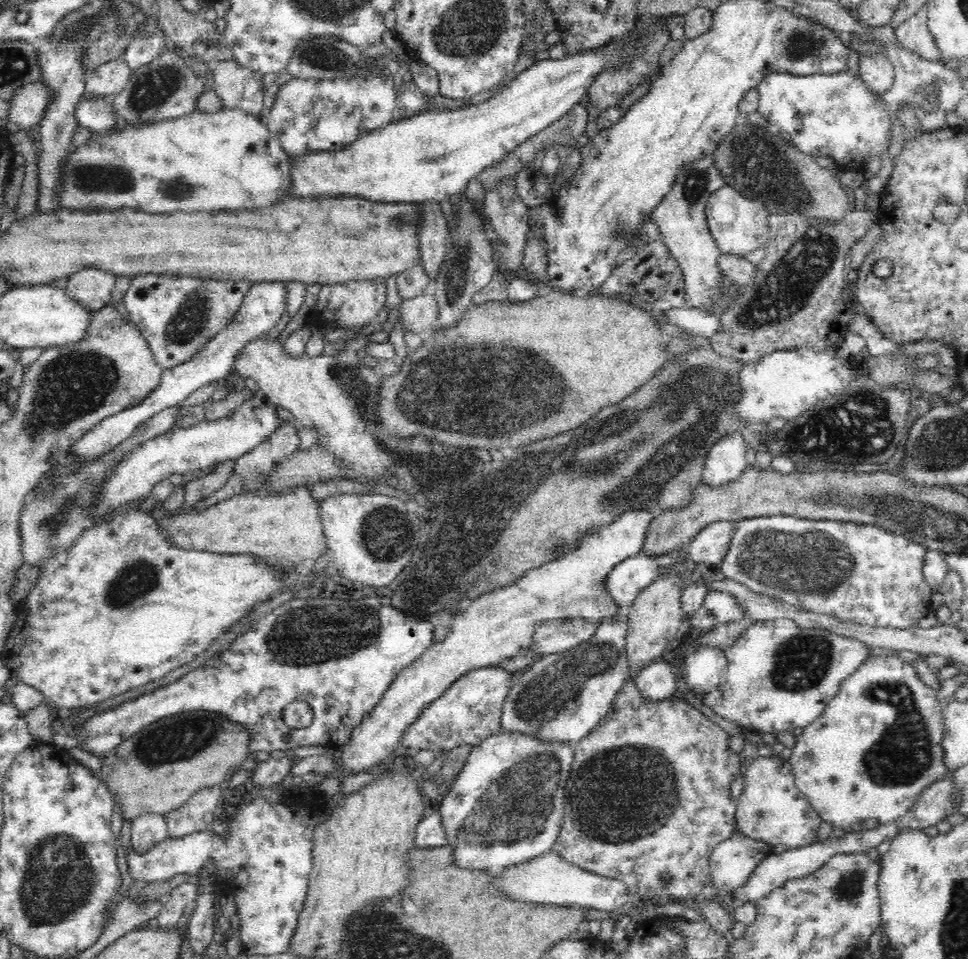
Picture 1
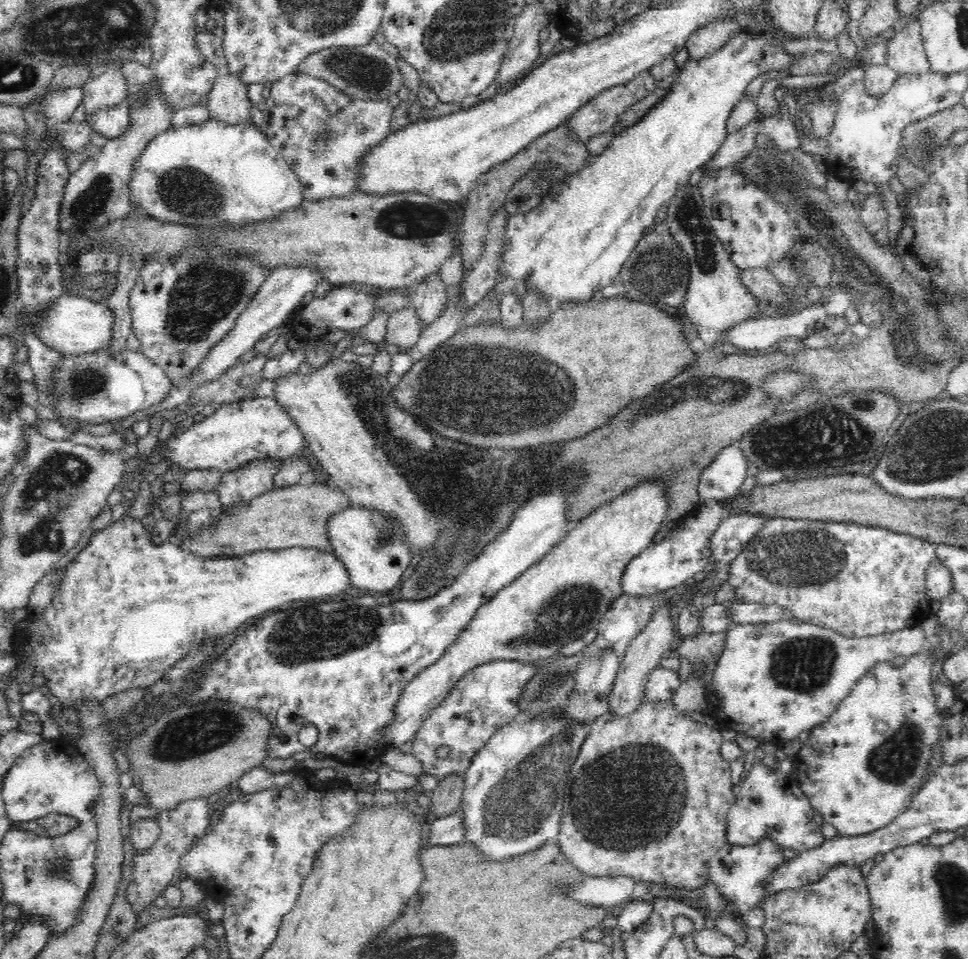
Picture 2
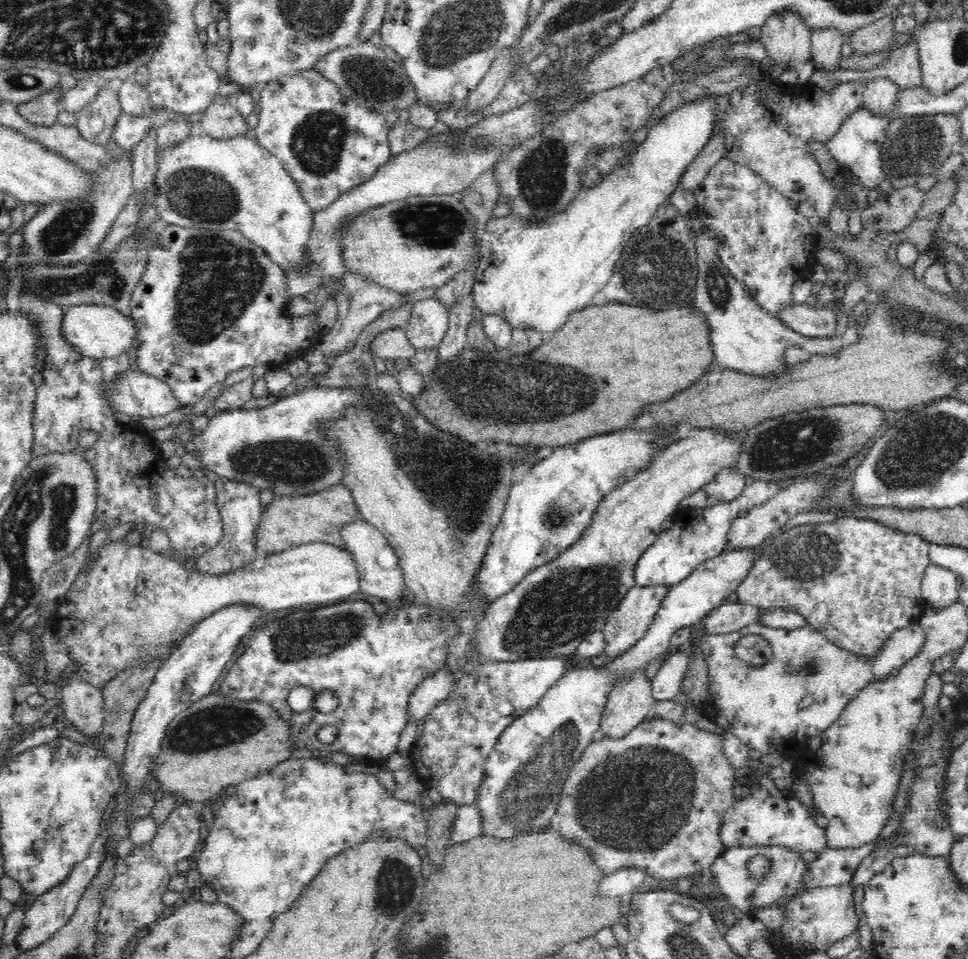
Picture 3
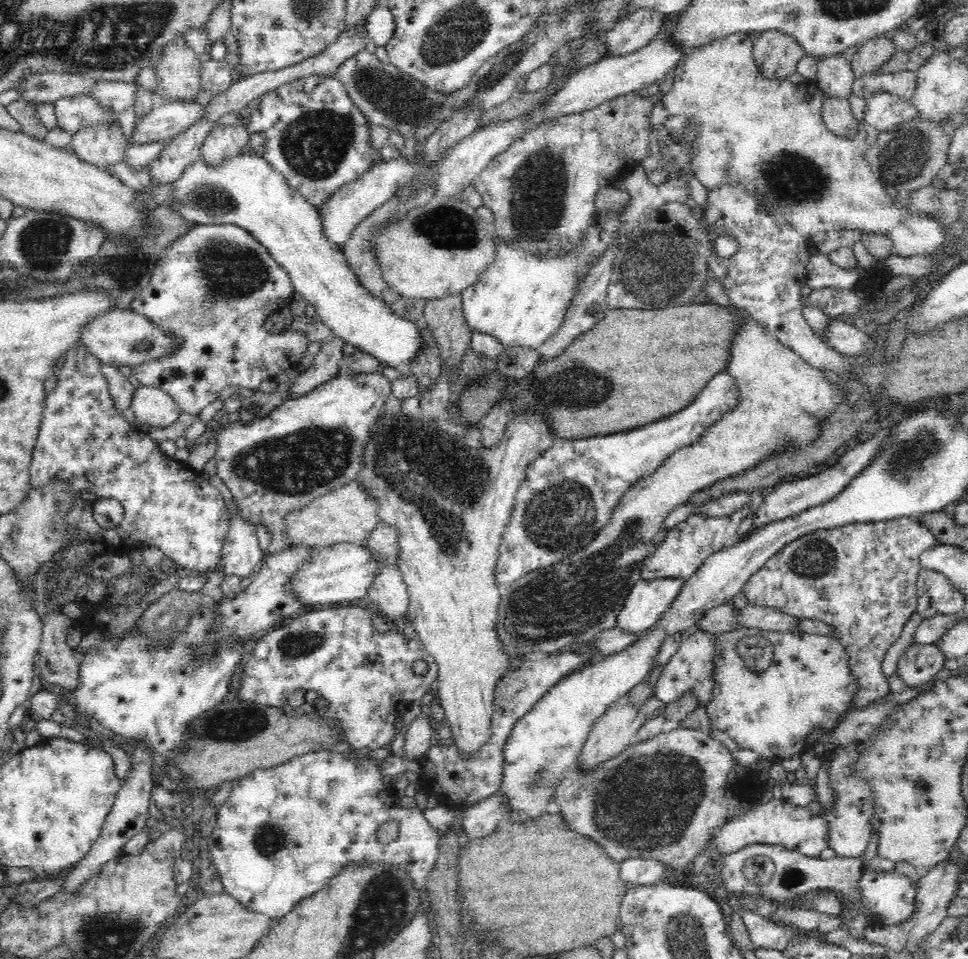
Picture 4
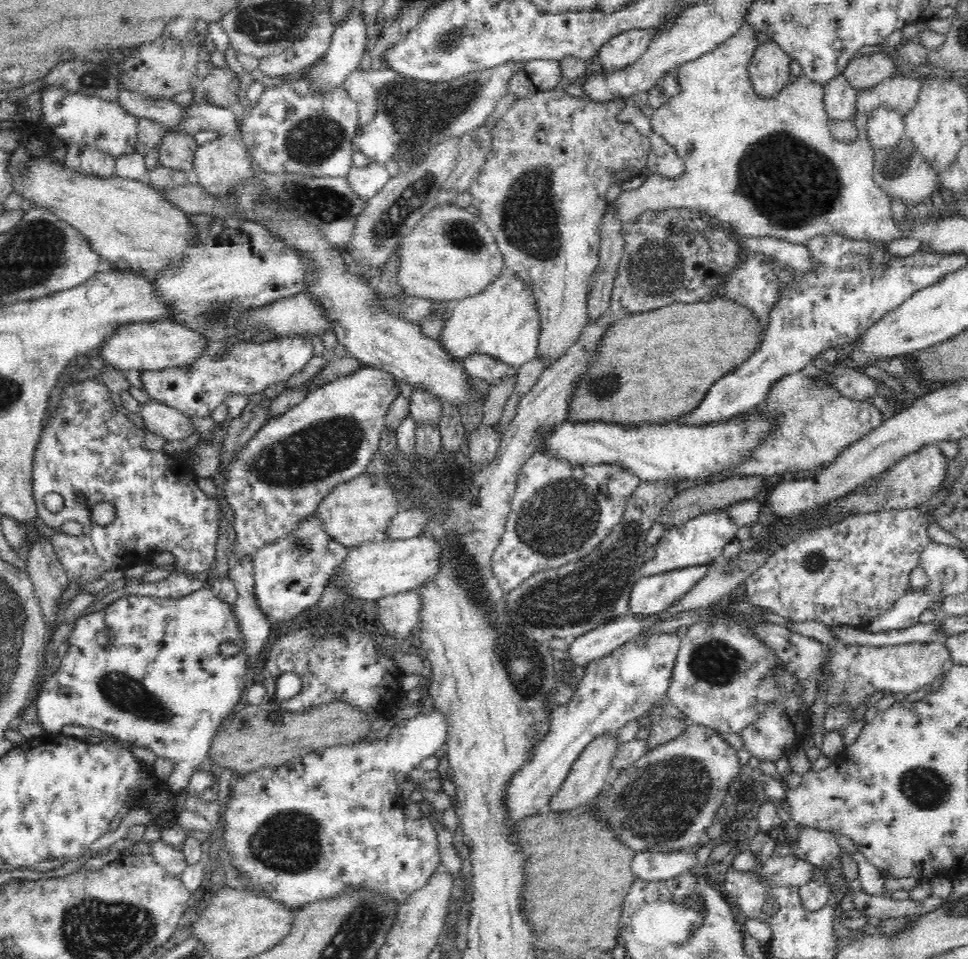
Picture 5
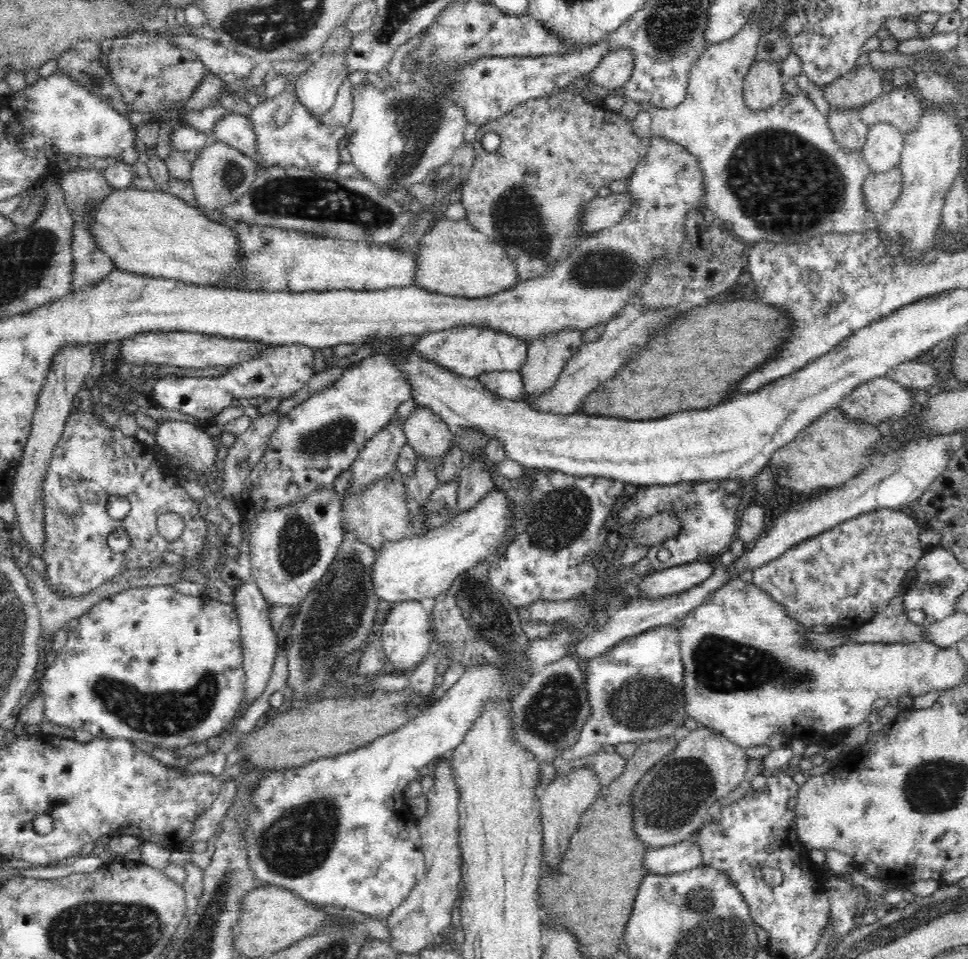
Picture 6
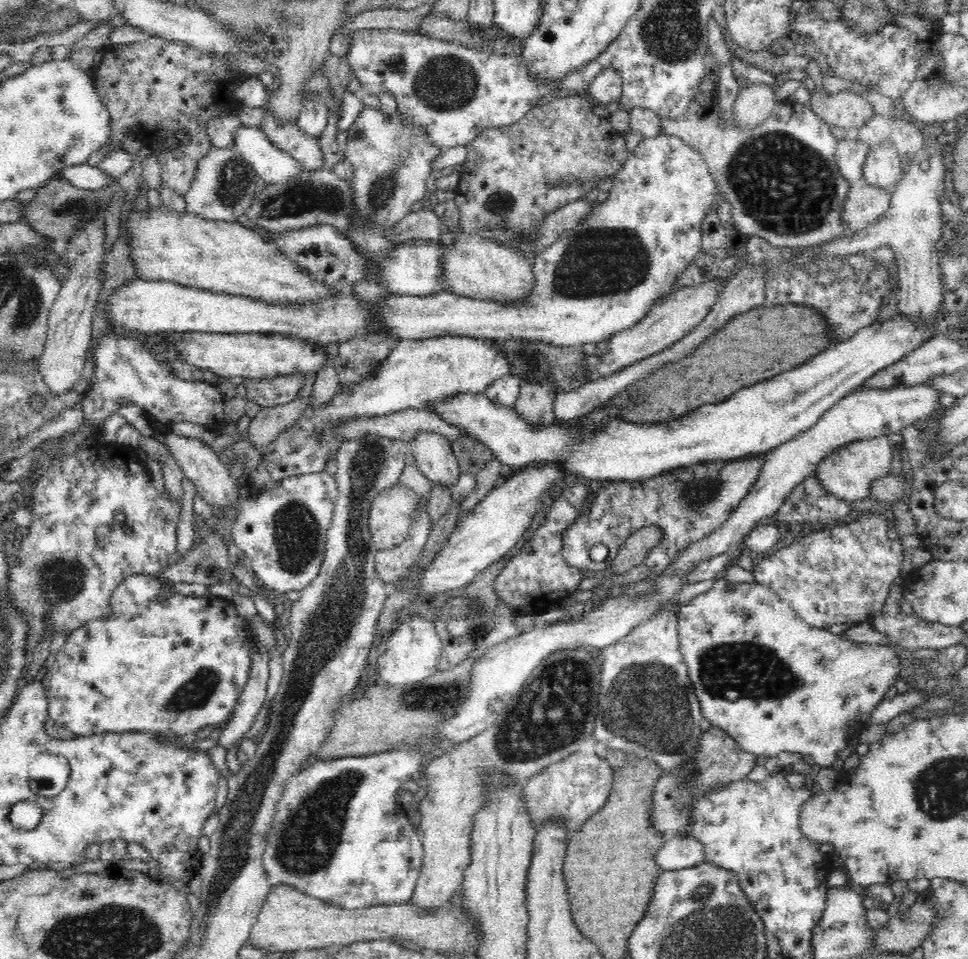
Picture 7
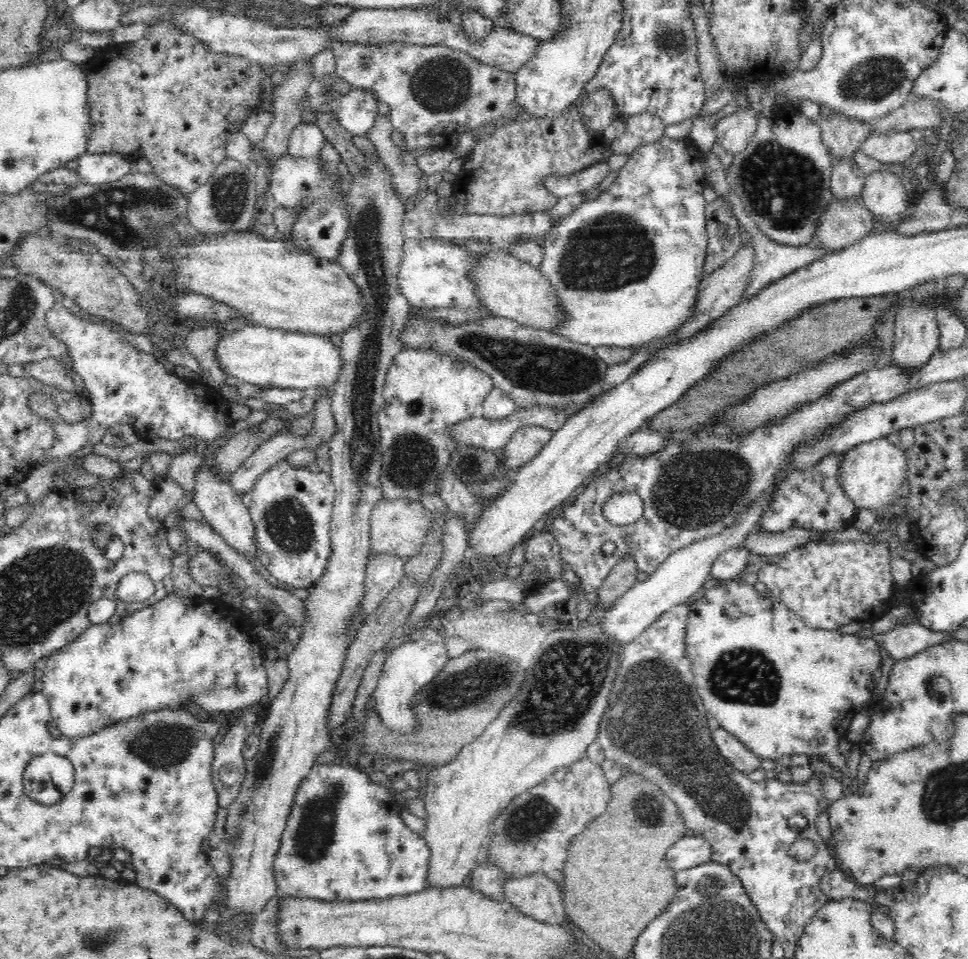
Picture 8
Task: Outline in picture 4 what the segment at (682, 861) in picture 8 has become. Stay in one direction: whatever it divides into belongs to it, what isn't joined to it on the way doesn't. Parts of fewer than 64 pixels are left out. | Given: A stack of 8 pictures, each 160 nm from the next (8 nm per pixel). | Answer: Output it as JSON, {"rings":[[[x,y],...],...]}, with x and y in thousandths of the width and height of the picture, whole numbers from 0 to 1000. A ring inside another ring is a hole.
{"rings":[[[655,895],[653,899],[643,899],[640,901],[640,918],[645,924],[653,922],[655,924],[669,924],[680,920],[688,905],[679,898]]]}

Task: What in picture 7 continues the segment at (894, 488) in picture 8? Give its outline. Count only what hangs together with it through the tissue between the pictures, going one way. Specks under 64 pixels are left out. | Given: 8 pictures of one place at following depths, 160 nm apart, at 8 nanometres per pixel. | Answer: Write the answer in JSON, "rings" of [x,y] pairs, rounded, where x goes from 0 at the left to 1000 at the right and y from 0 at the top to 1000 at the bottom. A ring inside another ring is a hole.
{"rings":[[[915,454],[896,458],[882,458],[869,466],[855,470],[842,486],[842,501],[849,510],[876,525],[896,518],[898,503],[918,493],[923,479],[924,463]]]}

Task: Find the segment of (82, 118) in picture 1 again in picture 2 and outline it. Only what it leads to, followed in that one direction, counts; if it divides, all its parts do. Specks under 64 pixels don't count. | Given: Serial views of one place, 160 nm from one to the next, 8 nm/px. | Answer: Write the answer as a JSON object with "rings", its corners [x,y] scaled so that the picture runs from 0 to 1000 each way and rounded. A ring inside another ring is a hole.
{"rings":[[[128,105],[118,111],[99,114],[89,122],[94,138],[105,140],[111,145],[124,142],[132,133],[134,124],[132,112]]]}

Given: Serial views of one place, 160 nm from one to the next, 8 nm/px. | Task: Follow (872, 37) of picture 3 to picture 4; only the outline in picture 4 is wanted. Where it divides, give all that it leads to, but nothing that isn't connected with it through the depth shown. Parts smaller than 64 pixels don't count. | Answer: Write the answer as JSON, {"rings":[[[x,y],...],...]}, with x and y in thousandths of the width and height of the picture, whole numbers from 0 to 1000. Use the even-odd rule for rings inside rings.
{"rings":[[[911,34],[903,40],[895,41],[888,46],[886,54],[880,57],[879,68],[883,79],[902,76],[920,56],[926,54],[923,39],[919,34]]]}

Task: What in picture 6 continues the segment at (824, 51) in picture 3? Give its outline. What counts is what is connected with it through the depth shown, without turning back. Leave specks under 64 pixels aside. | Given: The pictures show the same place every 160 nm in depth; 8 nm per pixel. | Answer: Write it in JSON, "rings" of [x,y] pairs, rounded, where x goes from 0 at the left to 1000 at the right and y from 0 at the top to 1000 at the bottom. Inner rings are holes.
{"rings":[[[857,111],[854,126],[874,157],[890,156],[896,145],[898,131],[890,127],[888,112],[862,112]]]}

